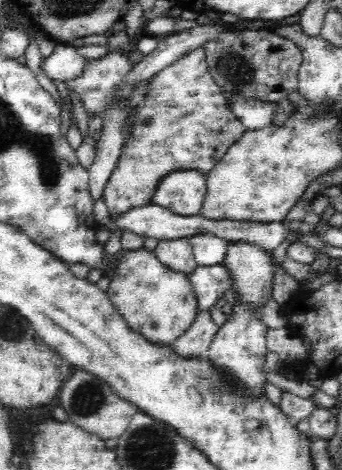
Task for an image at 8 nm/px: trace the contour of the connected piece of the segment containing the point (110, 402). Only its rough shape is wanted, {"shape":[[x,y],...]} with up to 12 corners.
{"shape":[[74,369],[58,402],[66,420],[102,440],[122,436],[135,404]]}

